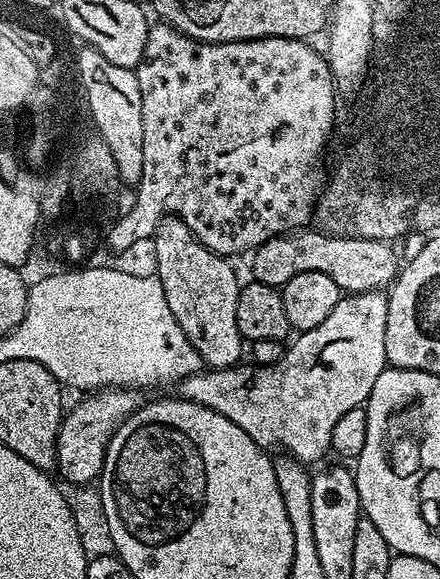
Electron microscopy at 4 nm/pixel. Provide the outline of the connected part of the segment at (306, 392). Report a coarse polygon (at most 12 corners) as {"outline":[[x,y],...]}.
{"outline":[[380,290],[346,293],[275,364],[202,368],[188,402],[302,464],[387,368]]}

